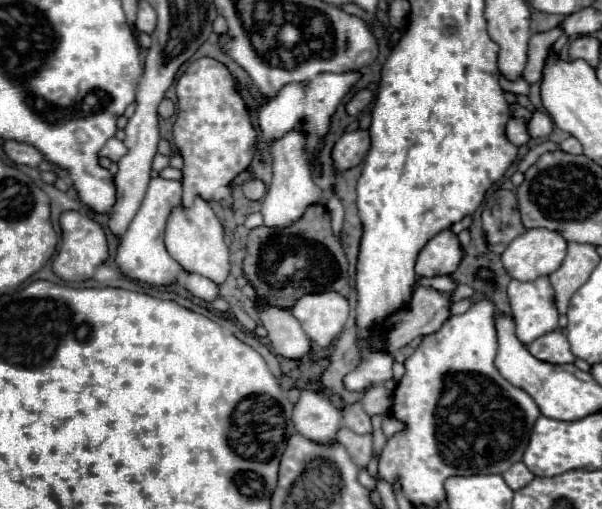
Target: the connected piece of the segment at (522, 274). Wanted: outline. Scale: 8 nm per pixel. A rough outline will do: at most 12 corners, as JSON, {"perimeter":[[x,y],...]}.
{"perimeter":[[533,228],[501,254],[515,280],[549,276],[565,258],[559,232]]}

